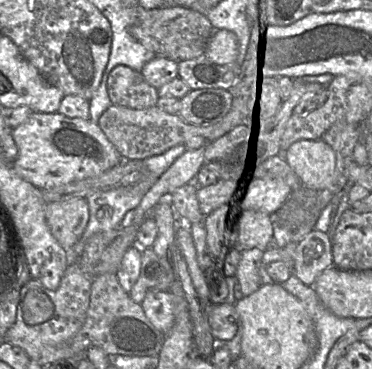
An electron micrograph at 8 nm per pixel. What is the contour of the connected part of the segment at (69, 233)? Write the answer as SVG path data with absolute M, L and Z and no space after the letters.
M71 198L46 204L46 221L57 242L66 251L82 236L89 210L85 198Z

